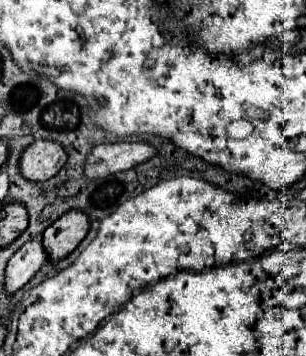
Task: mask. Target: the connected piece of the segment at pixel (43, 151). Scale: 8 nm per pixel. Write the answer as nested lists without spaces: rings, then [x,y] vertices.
[[[37,140],[25,148],[19,168],[33,182],[45,182],[55,176],[67,162],[65,148],[55,140]]]

